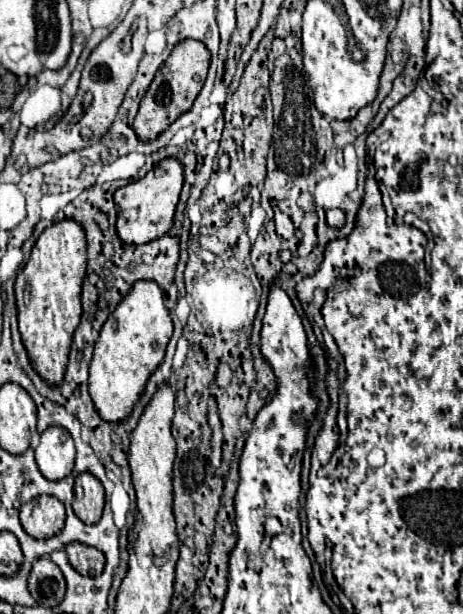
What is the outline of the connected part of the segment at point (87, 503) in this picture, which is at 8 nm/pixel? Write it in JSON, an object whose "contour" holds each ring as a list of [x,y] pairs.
{"contour":[[[81,473],[75,479],[75,499],[73,499],[73,511],[75,515],[91,525],[99,521],[99,515],[103,513],[105,505],[105,489],[101,481],[91,473]]]}

